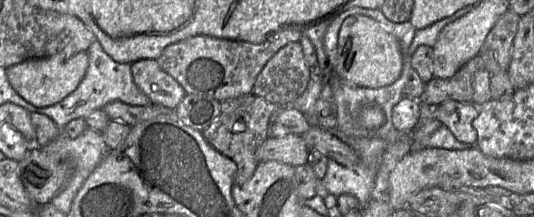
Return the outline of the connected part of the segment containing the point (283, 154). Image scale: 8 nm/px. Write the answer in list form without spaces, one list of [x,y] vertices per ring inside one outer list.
[[[300,135],[268,137],[257,152],[257,161],[275,160],[296,167],[308,163],[309,151]]]

